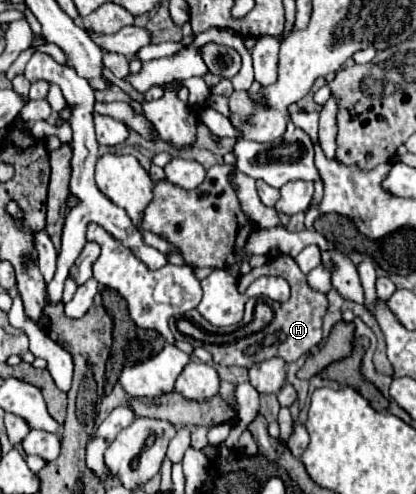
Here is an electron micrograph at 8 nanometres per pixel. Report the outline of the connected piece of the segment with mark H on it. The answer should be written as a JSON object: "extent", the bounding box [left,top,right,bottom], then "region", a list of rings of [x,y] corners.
{"extent":[212,254,328,368],"region":[[[278,254],[278,256],[270,258],[262,268],[250,270],[250,274],[246,274],[246,276],[240,278],[238,290],[244,292],[252,280],[256,280],[260,276],[266,276],[266,274],[280,276],[280,278],[284,278],[290,284],[292,294],[290,294],[288,302],[272,302],[274,320],[262,332],[254,332],[248,338],[242,338],[242,340],[238,340],[234,344],[228,344],[228,352],[224,352],[224,354],[212,354],[212,358],[214,358],[216,364],[250,368],[256,362],[270,360],[274,356],[278,356],[286,364],[290,364],[290,362],[298,360],[300,356],[310,354],[320,344],[320,340],[324,336],[324,332],[322,332],[322,320],[324,320],[326,312],[328,312],[328,298],[326,298],[326,294],[310,288],[308,282],[306,282],[306,274],[300,272],[298,264],[290,256],[286,256],[286,254]]]}

